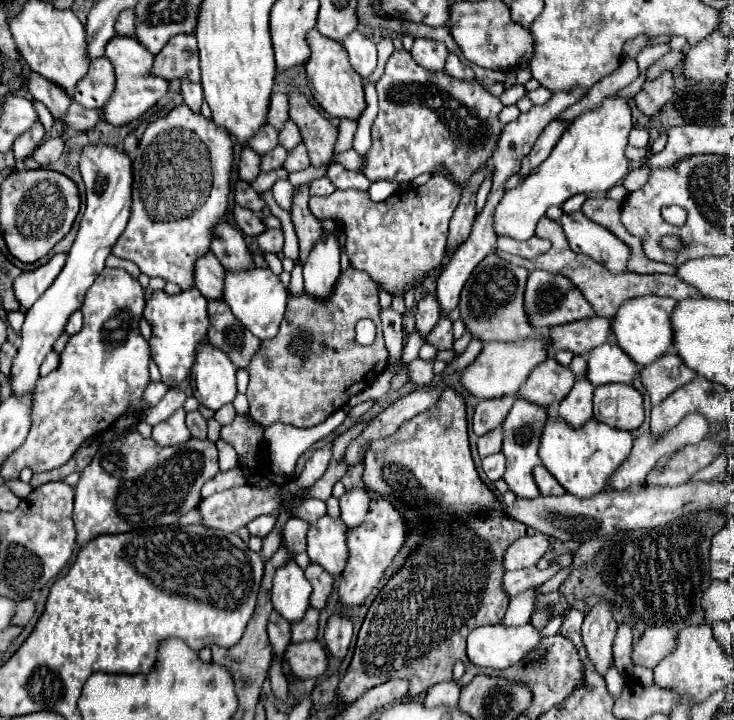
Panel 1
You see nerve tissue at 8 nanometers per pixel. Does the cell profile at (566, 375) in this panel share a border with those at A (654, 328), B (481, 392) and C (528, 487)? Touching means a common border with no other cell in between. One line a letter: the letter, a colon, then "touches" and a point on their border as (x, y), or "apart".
A: apart
B: touches (529, 373)
C: touches (529, 401)

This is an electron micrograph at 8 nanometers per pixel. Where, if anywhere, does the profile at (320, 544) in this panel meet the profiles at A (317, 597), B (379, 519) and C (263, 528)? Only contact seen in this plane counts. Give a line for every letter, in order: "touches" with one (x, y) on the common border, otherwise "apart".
A: touches (323, 568)
B: touches (348, 552)
C: apart

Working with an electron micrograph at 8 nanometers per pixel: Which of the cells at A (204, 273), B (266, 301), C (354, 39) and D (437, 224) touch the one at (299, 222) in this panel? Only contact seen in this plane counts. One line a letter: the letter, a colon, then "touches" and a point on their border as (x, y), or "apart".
A: apart
B: apart
C: apart
D: touches (310, 212)

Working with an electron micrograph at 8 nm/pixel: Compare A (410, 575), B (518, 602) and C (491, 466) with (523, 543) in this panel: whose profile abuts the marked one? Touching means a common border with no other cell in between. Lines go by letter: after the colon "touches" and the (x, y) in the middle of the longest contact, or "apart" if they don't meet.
A: touches (503, 563)
B: apart
C: apart

